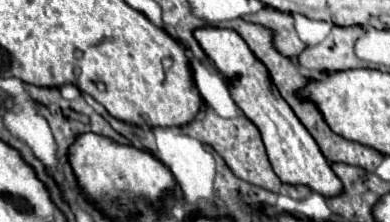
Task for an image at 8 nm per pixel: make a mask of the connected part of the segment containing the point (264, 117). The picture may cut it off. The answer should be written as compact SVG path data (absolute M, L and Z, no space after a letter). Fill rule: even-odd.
M219 27L197 29L195 39L199 41L207 57L215 63L215 67L221 71L221 75L227 79L235 79L229 85L229 93L237 103L237 107L261 131L271 167L277 173L277 177L287 185L305 185L323 197L341 195L341 181L333 173L329 161L323 157L315 139L295 117L291 107L281 99L281 95L277 93L275 85L269 79L265 65L253 57L247 43L233 29L219 29Z

